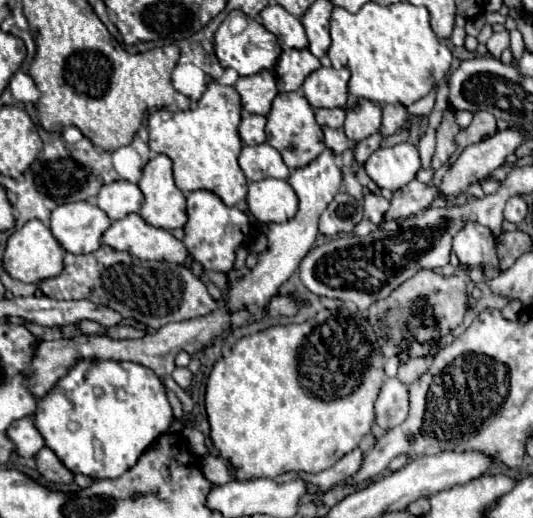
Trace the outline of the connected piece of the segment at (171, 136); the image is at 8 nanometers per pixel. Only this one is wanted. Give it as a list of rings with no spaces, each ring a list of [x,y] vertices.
[[[209,82],[195,110],[169,112],[155,110],[149,114],[149,148],[173,160],[175,184],[183,192],[209,190],[215,192],[227,206],[235,206],[247,196],[247,178],[237,164],[243,148],[239,138],[241,96],[233,86]]]

